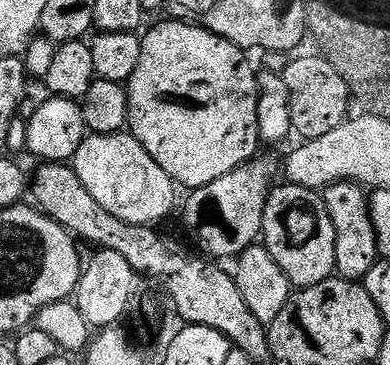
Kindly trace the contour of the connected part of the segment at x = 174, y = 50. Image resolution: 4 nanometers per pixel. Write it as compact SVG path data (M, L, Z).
M165 20L159 26L151 28L141 39L142 51L140 52L139 63L136 64L135 71L132 72L128 85L126 86L126 95L128 96L128 112L130 121L128 123L129 133L133 134L134 139L146 149L148 156L168 172L168 176L179 187L186 186L187 191L199 190L212 180L220 180L220 176L228 176L236 168L240 168L245 162L250 161L259 153L260 139L258 137L258 121L256 120L256 108L258 107L258 74L255 67L250 67L247 51L241 46L232 44L212 32L208 32L202 26L193 26L190 22L179 22L177 20Z

